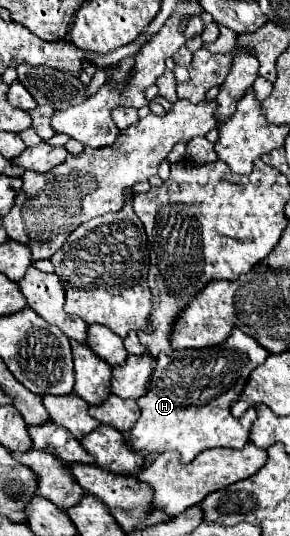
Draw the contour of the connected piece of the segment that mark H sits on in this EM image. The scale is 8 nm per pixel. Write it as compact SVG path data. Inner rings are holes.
M237 328L221 346L177 350L171 356L159 354L151 388L137 400L141 418L129 430L129 446L147 456L177 452L185 464L207 448L243 448L249 440L249 432L235 428L229 404L243 390L251 370L267 356L269 352L263 350L263 346Z

